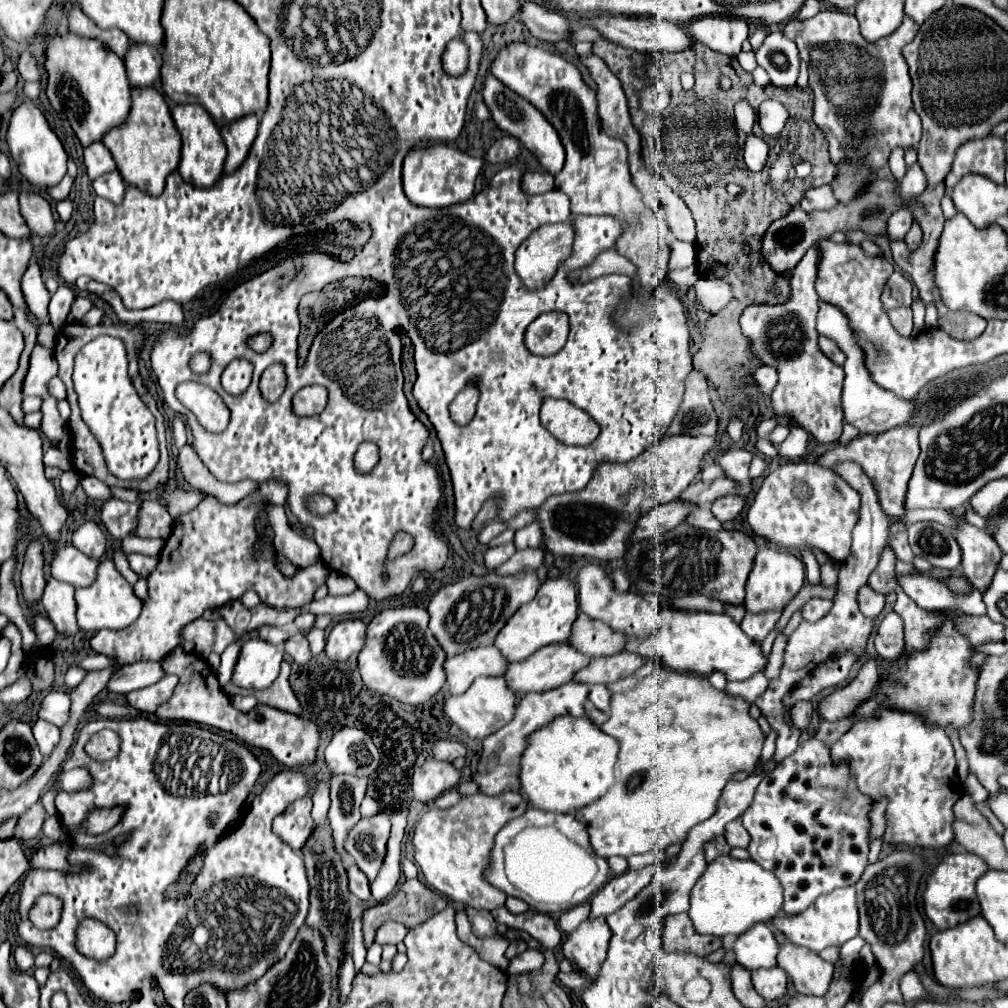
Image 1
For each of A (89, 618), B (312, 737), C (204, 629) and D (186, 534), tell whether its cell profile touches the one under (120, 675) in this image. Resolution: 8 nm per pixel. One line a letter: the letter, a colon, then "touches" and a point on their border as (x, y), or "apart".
A: apart
B: touches (162, 669)
C: apart
D: touches (137, 662)

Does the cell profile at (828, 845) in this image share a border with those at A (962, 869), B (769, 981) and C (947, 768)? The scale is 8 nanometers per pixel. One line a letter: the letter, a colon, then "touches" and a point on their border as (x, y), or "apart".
A: apart
B: apart
C: touches (849, 777)

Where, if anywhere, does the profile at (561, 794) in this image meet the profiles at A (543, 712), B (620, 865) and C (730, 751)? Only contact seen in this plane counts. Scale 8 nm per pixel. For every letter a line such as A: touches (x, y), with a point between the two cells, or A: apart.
A: touches (536, 730)
B: apart
C: touches (613, 738)

